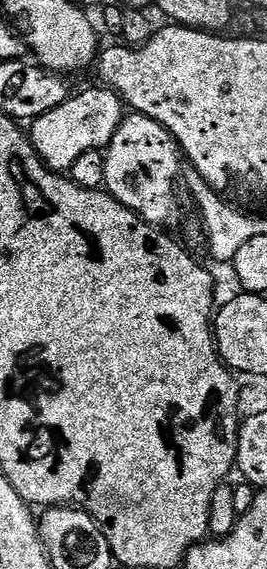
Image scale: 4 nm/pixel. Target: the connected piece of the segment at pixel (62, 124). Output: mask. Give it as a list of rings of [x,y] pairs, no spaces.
[[[98,88],[87,89],[84,93],[77,94],[76,97],[75,94],[68,96],[67,101],[61,103],[61,107],[57,107],[51,113],[36,117],[30,122],[31,142],[46,165],[70,167],[73,163],[77,163],[77,159],[81,159],[81,155],[85,155],[85,151],[106,150],[124,119],[125,106],[114,89]]]

